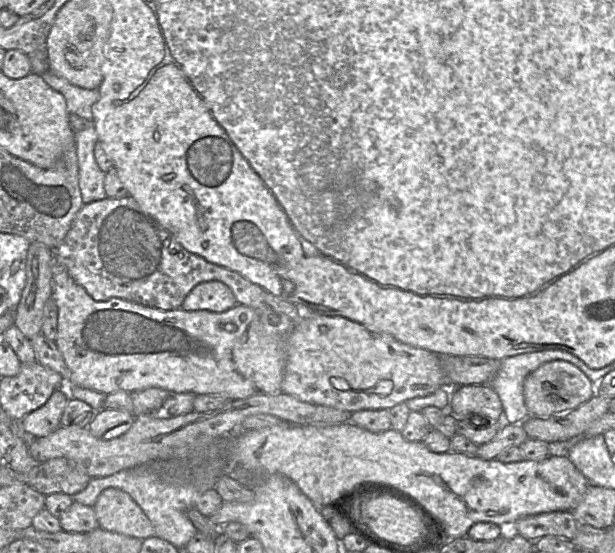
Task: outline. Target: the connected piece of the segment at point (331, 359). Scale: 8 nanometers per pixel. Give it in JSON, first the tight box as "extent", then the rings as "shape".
{"extent":[281,314,449,413],"shape":[[[305,314],[287,338],[281,392],[304,402],[350,413],[360,410],[389,410],[397,404],[430,395],[439,388],[449,386],[439,355],[402,343],[389,334],[370,331],[362,324],[342,316]]]}

